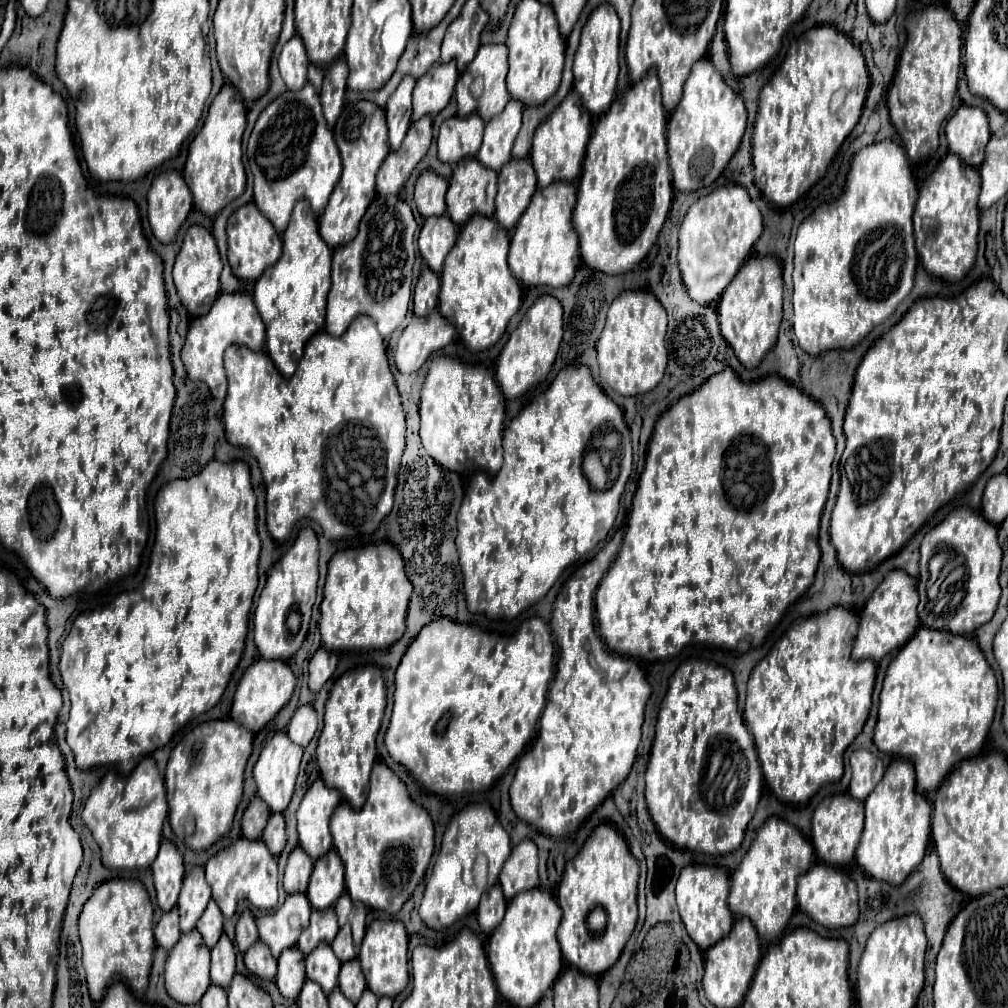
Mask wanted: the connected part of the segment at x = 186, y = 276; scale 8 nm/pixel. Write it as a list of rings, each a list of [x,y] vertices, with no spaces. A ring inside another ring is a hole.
[[[192,225],[184,235],[184,241],[182,241],[182,247],[176,255],[176,263],[174,263],[174,271],[172,271],[180,301],[192,317],[204,315],[212,307],[214,299],[220,293],[220,281],[218,281],[220,271],[222,271],[222,263],[220,263],[220,255],[218,255],[216,241],[214,241],[212,233],[202,225]],[[204,301],[206,301],[206,307],[202,307]]]

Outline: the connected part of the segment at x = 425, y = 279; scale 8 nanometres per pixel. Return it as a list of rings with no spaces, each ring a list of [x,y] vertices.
[[[424,267],[418,277],[416,291],[414,291],[414,313],[416,315],[428,315],[432,309],[436,309],[438,287],[440,287],[438,275],[430,271],[430,267]]]

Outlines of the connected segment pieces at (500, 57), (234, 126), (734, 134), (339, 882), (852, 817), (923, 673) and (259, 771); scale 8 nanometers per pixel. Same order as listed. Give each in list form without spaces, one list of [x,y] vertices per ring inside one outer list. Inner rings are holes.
[[[482,45],[470,63],[466,71],[460,75],[456,83],[456,103],[458,103],[458,115],[470,115],[472,111],[478,111],[484,121],[492,119],[494,115],[502,113],[506,103],[510,101],[508,89],[506,89],[506,73],[508,73],[508,49],[506,45]]]
[[[226,83],[208,109],[202,129],[188,147],[184,165],[184,179],[194,195],[194,205],[204,215],[216,215],[230,201],[240,197],[246,187],[246,173],[242,165],[242,133],[246,127],[246,105],[238,89]]]
[[[710,59],[694,63],[684,85],[684,97],[668,121],[668,157],[674,187],[678,191],[696,191],[710,185],[730,163],[742,141],[744,129],[746,107],[742,97],[724,83],[720,71],[712,67]]]
[[[332,849],[314,863],[314,871],[308,885],[308,899],[314,909],[328,909],[344,893],[344,865],[338,853]]]
[[[848,793],[824,797],[812,817],[812,845],[816,849],[818,859],[834,867],[850,863],[858,847],[862,829],[864,829],[864,803],[858,803],[858,799],[850,799]]]
[[[920,627],[916,635],[896,653],[886,671],[886,679],[880,691],[874,743],[882,753],[914,759],[916,787],[920,793],[936,789],[956,763],[980,753],[990,723],[994,719],[996,699],[998,687],[994,671],[986,663],[974,637]]]
[[[278,731],[272,739],[268,739],[264,749],[260,751],[258,761],[252,767],[252,775],[256,781],[256,795],[260,799],[264,799],[264,803],[270,807],[270,811],[284,811],[288,807],[290,797],[294,793],[296,779],[298,779],[302,753],[304,753],[304,749],[298,747],[296,743],[290,743],[290,739],[284,731]]]

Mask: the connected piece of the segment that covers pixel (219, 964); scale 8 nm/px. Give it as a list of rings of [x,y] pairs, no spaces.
[[[226,933],[220,935],[218,943],[212,947],[212,983],[220,987],[228,987],[232,981],[232,975],[236,973],[236,957],[234,957],[234,945],[228,939]]]

